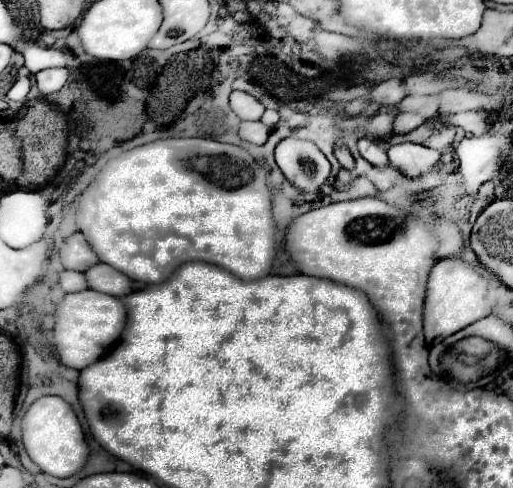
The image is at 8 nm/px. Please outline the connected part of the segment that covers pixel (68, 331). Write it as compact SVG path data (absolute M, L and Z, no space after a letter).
M93 289L67 293L55 309L53 339L59 361L71 369L83 369L95 363L121 337L123 323L125 323L125 307L121 307L121 301L117 297L101 295Z

